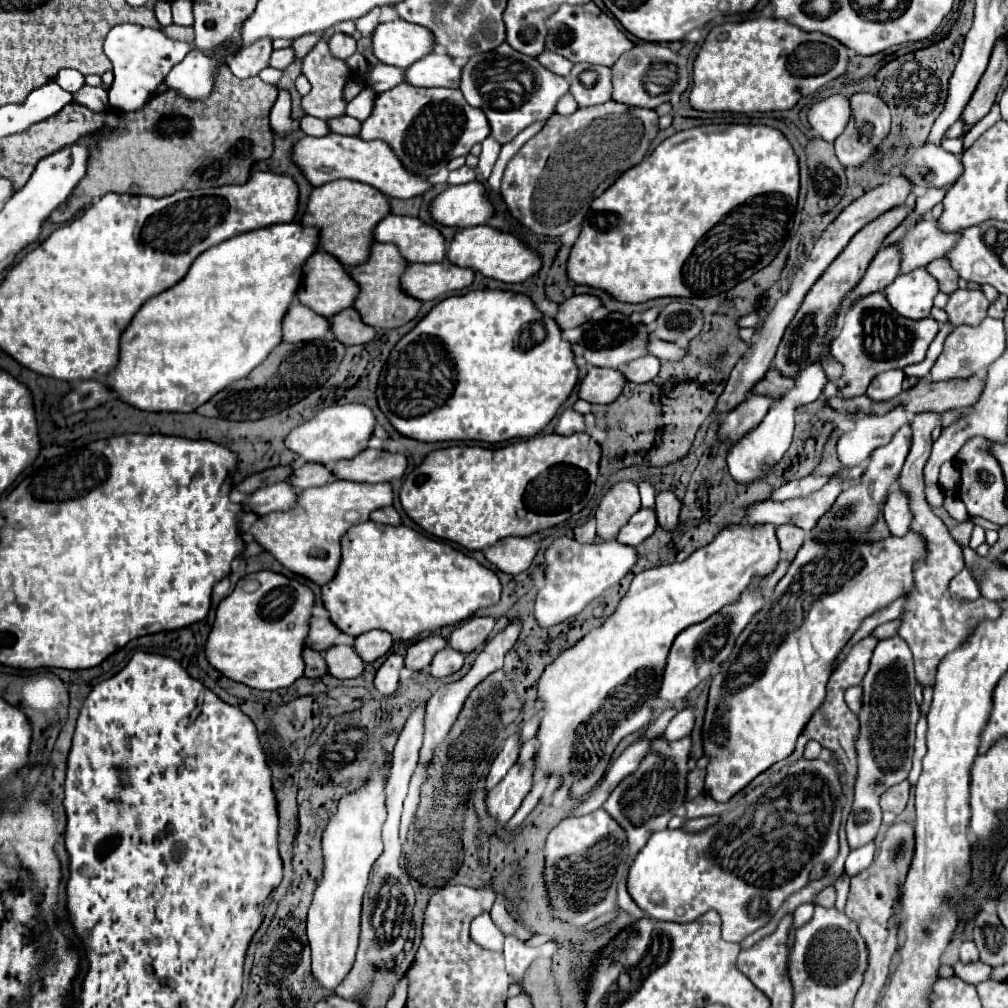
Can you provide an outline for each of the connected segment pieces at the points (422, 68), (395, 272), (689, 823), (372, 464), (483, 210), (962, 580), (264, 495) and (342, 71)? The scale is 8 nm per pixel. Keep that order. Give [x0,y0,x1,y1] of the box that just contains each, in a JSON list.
[[405,53,461,87],[347,243,421,329],[681,817,719,833],[331,449,407,483],[431,181,495,227],[949,569,979,601],[249,481,299,515],[301,39,355,121]]

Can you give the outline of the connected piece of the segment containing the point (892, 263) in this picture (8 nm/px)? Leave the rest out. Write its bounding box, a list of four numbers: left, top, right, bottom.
[841,243,899,309]

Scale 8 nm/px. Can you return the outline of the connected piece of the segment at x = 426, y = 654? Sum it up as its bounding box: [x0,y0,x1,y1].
[405,635,447,671]

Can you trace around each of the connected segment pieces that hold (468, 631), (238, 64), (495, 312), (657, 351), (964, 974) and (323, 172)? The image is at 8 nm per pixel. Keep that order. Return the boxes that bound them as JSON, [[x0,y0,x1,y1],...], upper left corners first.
[[449,615,495,655],[233,39,271,79],[377,289,579,443],[649,337,687,361],[953,961,993,985],[293,133,433,199]]

